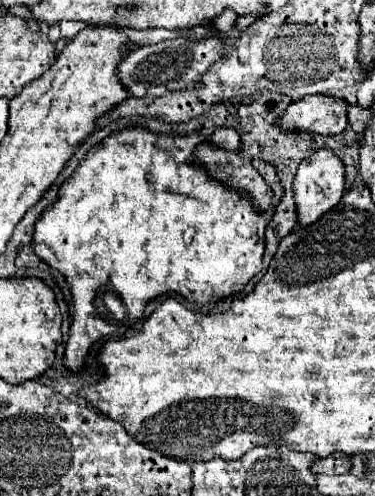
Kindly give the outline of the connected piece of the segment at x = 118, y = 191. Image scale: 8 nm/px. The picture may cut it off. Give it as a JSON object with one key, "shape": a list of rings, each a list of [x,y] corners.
{"shape":[[[140,127],[112,133],[86,153],[72,177],[58,189],[58,201],[46,207],[36,223],[32,237],[34,253],[58,269],[72,291],[74,321],[64,353],[64,365],[72,373],[82,371],[90,347],[100,337],[110,331],[126,331],[136,323],[144,315],[148,301],[174,291],[194,305],[216,303],[240,293],[262,269],[264,231],[284,193],[280,179],[272,165],[252,161],[274,193],[268,213],[256,213],[256,207],[246,197],[224,189],[224,185],[216,185],[216,181],[208,181],[198,165],[187,161],[193,159],[193,152],[188,149],[194,149],[198,139],[198,133],[166,137]]]}

